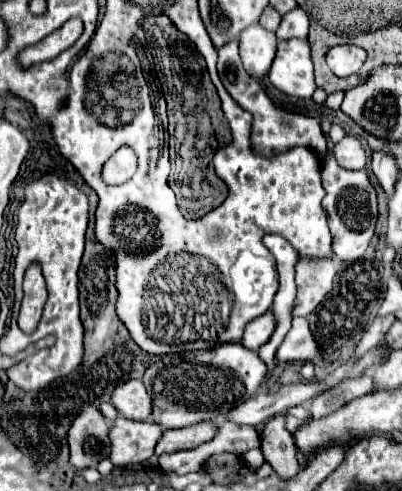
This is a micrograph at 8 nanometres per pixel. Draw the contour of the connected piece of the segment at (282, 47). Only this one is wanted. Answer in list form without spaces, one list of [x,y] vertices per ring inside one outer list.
[[[291,38],[277,42],[277,56],[273,60],[269,80],[279,92],[287,96],[313,96],[317,86],[313,82],[313,62],[307,40]]]

